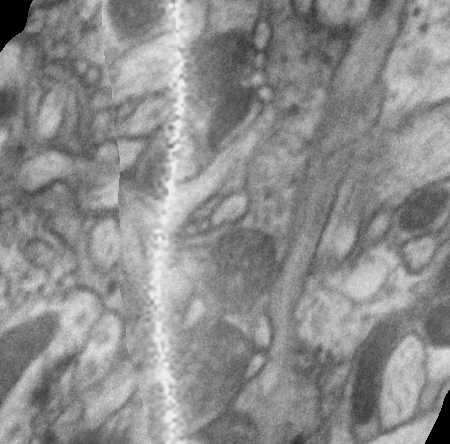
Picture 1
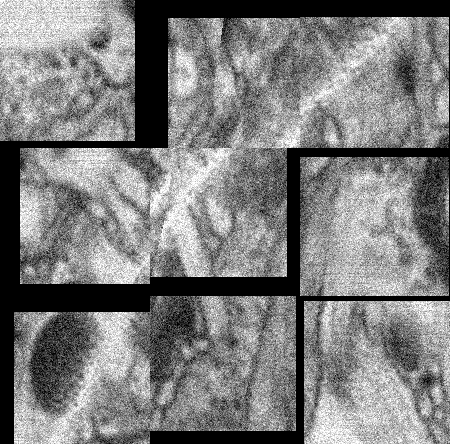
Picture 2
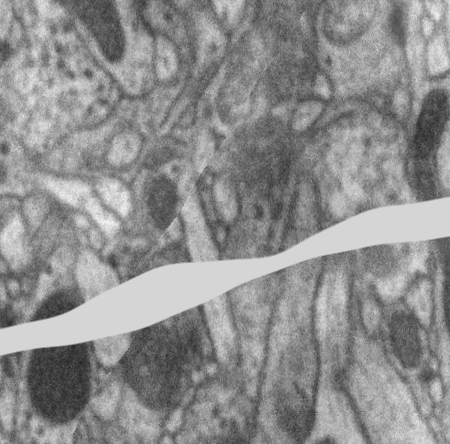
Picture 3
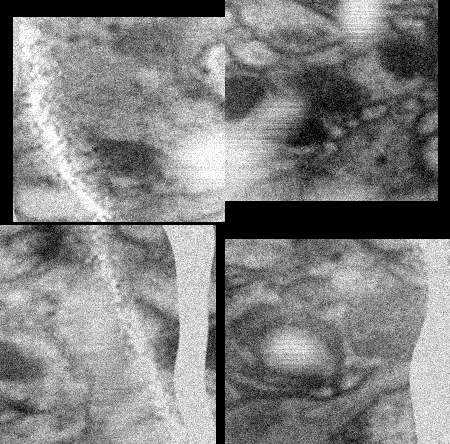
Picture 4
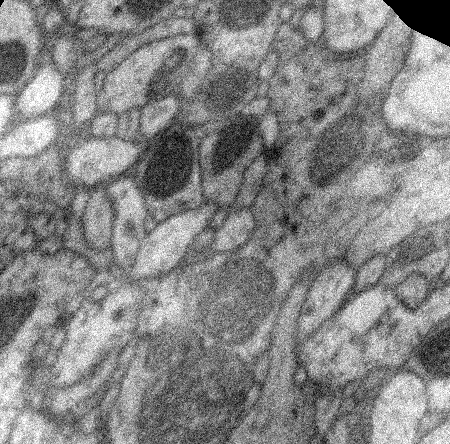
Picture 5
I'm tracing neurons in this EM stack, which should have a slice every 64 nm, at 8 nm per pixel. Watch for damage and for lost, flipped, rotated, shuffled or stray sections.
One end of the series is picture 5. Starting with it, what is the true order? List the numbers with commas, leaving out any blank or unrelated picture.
5, 4, 1, 2, 3

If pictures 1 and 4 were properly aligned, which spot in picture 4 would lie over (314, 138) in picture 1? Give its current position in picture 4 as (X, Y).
(124, 31)

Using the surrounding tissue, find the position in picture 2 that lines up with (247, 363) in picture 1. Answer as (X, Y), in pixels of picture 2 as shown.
(323, 130)

